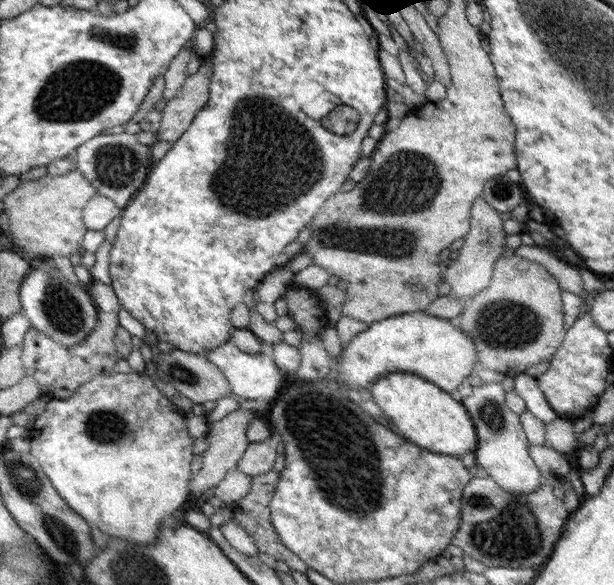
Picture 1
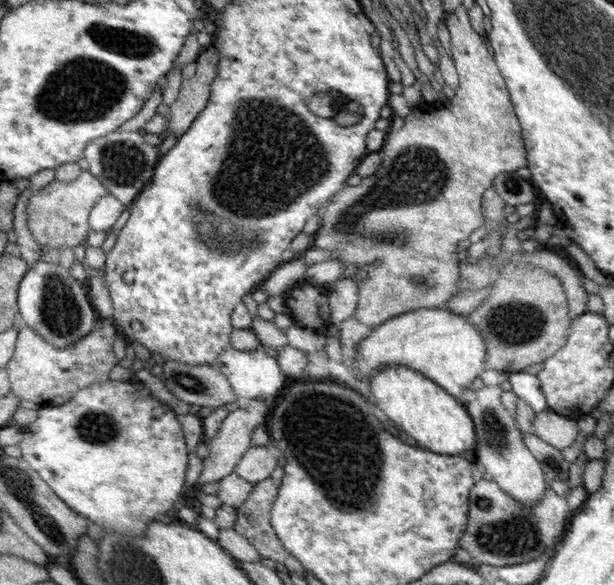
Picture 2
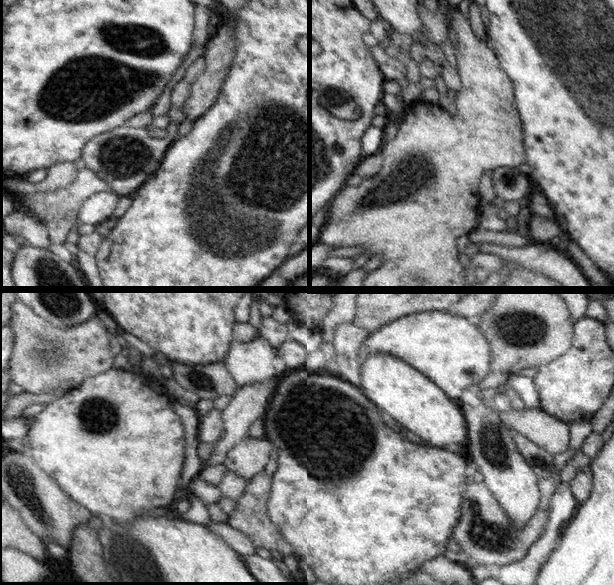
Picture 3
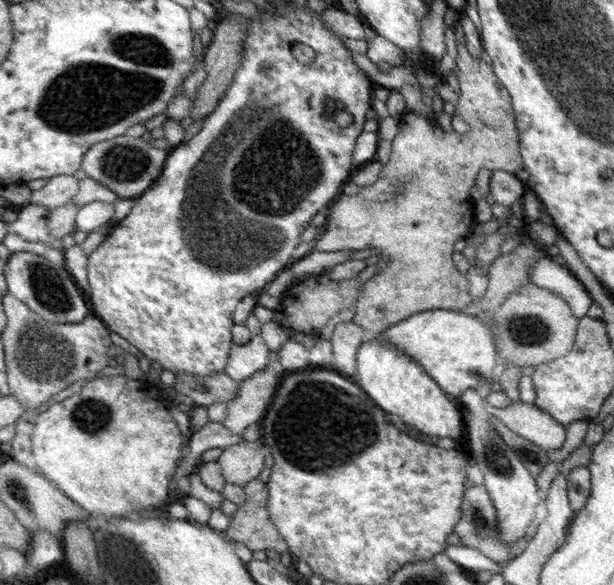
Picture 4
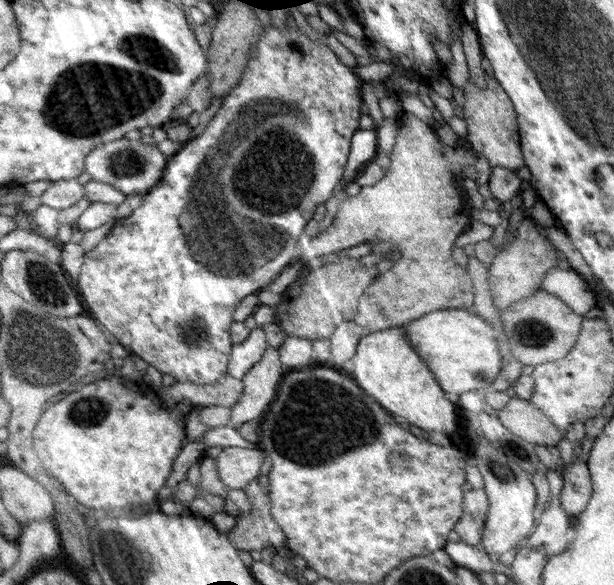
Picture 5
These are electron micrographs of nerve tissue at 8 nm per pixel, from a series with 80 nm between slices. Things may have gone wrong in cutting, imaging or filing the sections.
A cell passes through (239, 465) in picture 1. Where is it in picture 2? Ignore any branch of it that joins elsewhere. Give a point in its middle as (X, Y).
(258, 461)

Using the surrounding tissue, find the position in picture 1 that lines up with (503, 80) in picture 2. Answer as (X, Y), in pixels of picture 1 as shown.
(499, 81)

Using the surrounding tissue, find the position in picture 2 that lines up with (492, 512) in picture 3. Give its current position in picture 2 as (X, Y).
(499, 511)

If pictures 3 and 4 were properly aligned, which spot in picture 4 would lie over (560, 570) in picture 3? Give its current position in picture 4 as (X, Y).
(560, 569)

